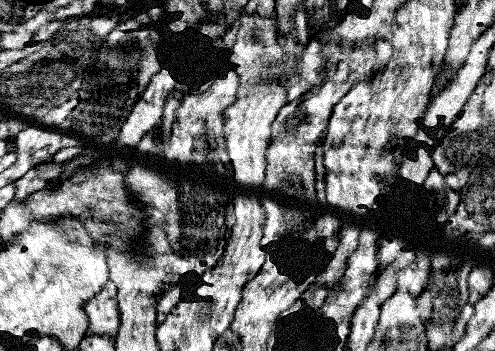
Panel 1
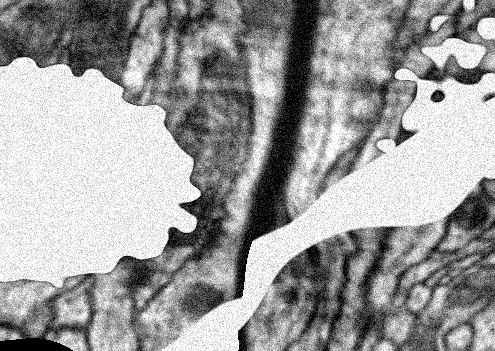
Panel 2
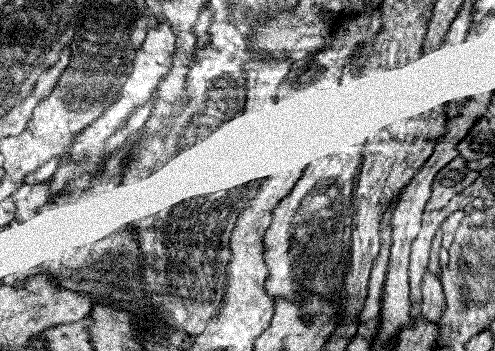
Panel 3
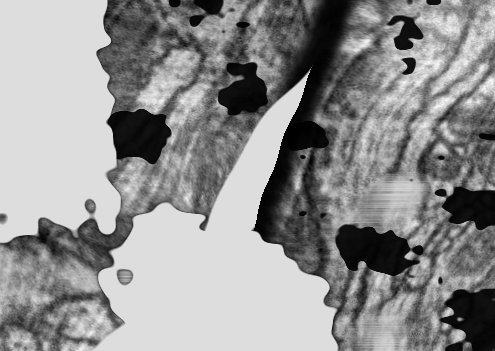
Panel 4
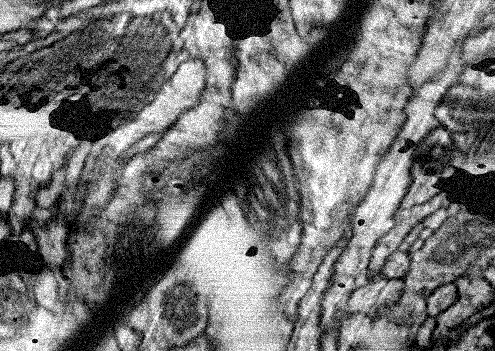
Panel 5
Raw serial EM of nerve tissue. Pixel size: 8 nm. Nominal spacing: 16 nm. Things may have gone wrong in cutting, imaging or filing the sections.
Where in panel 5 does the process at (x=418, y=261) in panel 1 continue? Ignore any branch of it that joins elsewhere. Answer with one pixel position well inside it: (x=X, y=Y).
(x=377, y=296)

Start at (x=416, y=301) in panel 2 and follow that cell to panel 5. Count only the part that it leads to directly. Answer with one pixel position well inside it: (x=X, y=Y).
(x=394, y=270)

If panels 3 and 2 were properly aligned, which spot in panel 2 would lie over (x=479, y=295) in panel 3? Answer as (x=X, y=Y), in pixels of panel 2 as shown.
(x=468, y=299)

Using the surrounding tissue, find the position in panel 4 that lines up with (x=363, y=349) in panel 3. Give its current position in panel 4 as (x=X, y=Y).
(x=349, y=323)

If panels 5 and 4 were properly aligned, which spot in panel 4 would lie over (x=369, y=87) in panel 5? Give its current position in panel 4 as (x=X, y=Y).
(x=375, y=110)

